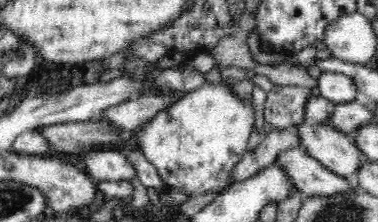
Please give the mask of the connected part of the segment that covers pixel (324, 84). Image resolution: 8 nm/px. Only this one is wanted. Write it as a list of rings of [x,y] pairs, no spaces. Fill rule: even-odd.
[[[321,72],[317,79],[317,87],[321,97],[339,104],[356,101],[357,93],[359,93],[355,80],[339,72]]]

